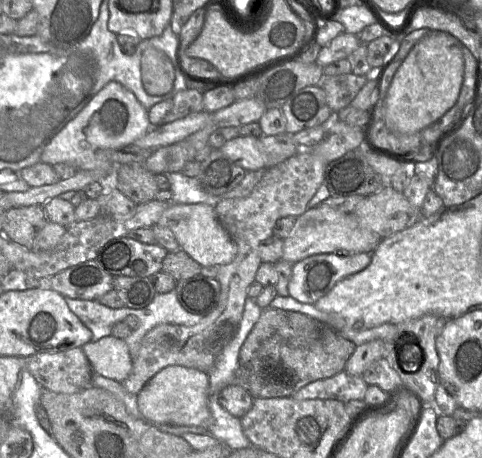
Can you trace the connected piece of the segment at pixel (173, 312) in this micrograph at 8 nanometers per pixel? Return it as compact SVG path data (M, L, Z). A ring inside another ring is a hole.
M175 288L168 293L157 293L152 302L142 309L147 310L147 318L144 325L144 333L136 344L136 355L139 352L142 338L153 327L159 324L193 326L204 318L204 316L186 311L181 306Z

